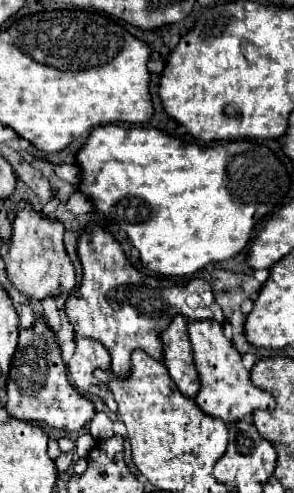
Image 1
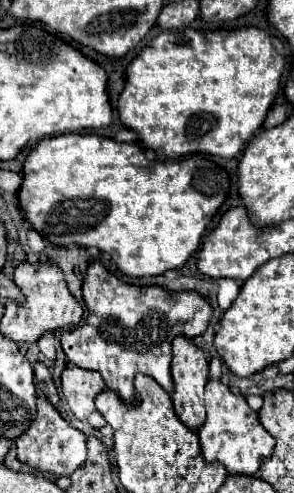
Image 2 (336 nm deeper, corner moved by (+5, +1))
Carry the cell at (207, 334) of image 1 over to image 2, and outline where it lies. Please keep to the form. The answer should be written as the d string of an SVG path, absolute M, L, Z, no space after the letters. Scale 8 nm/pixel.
M208 379L204 401L208 415L198 429L202 457L206 461L220 461L232 475L256 475L262 457L270 457L274 449L274 437L262 427L258 413L252 413L244 395L232 393L220 379Z

